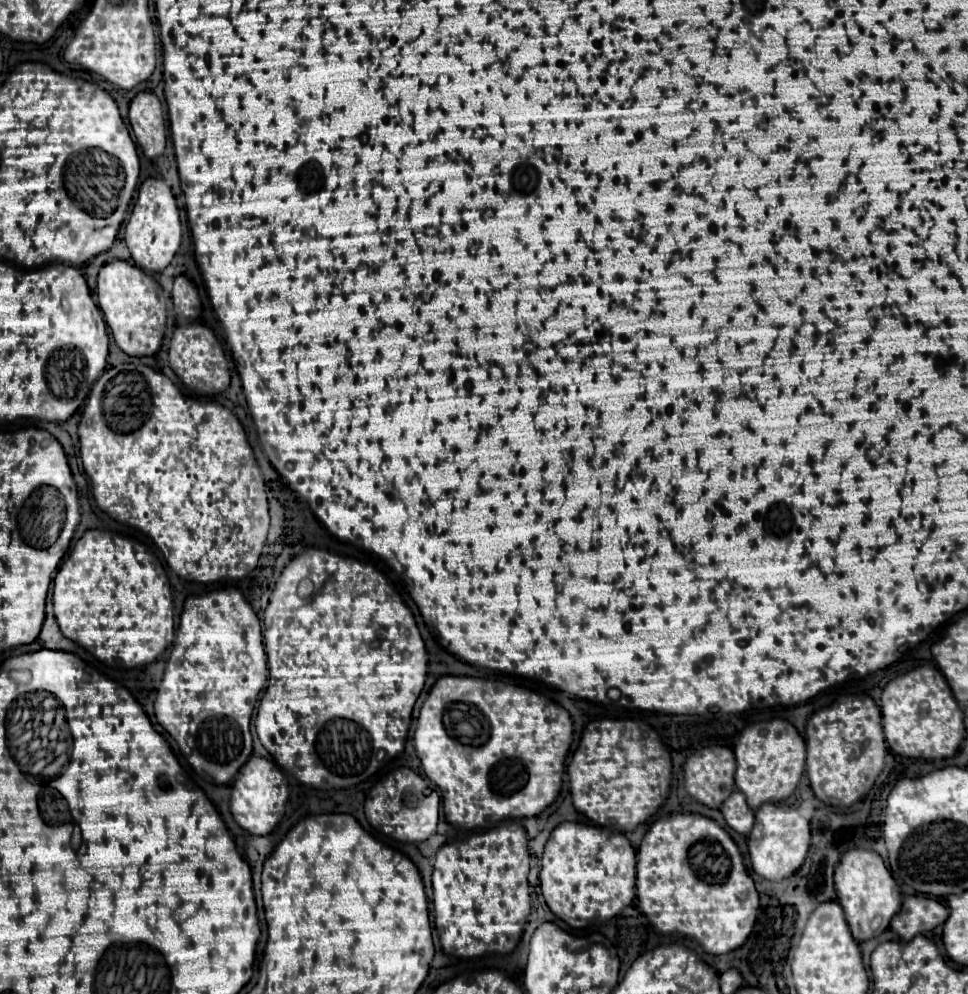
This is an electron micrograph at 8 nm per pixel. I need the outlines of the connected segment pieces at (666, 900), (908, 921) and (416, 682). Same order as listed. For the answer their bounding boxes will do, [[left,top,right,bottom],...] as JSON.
[[636,813,760,955],[890,895,948,941],[255,548,428,789]]

